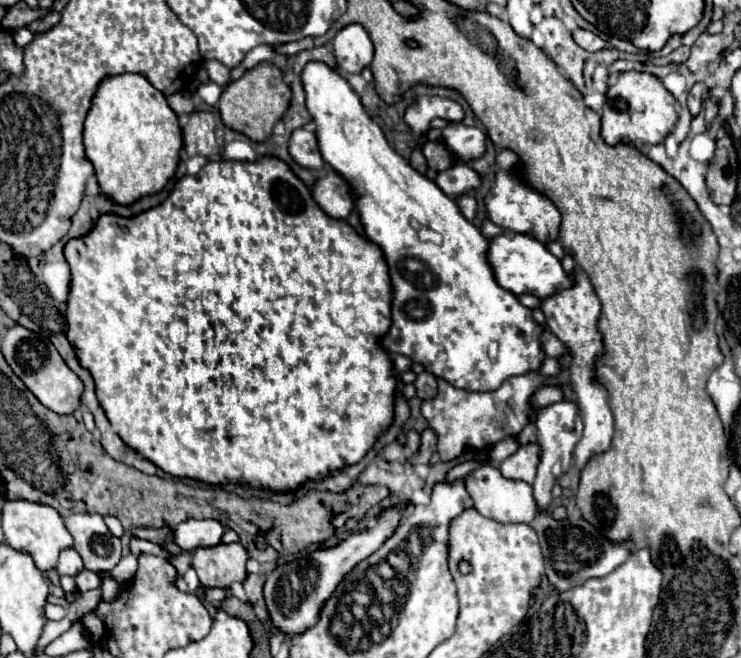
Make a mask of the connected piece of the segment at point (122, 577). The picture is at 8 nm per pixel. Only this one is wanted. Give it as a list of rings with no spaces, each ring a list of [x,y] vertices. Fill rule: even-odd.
[[[127,554],[127,556],[123,556],[119,560],[119,564],[115,568],[111,568],[109,572],[97,572],[97,576],[99,576],[99,580],[109,576],[109,578],[117,580],[123,586],[123,584],[127,584],[135,576],[135,572],[137,572],[137,558],[133,554]]]

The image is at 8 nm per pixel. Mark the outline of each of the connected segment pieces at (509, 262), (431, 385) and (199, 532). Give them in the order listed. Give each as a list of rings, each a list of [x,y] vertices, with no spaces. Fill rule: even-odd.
[[[501,234],[495,236],[489,246],[489,262],[495,272],[495,280],[499,286],[513,294],[531,294],[539,300],[545,300],[561,290],[567,290],[575,284],[575,276],[567,274],[561,266],[561,262],[535,238],[529,234]]]
[[[421,372],[415,380],[415,388],[417,388],[417,396],[421,400],[427,400],[427,398],[433,398],[437,394],[437,378],[429,372]]]
[[[187,520],[173,528],[173,542],[183,550],[195,550],[195,548],[209,548],[217,546],[221,542],[225,528],[217,520]]]

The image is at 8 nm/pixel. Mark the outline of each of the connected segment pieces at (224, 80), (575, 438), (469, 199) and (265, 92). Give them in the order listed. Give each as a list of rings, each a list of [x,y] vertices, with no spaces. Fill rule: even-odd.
[[[205,60],[205,70],[207,70],[211,82],[215,82],[219,86],[229,84],[229,68],[225,68],[221,62],[217,62],[217,60]]]
[[[561,400],[561,402],[555,402],[551,406],[545,406],[537,416],[537,430],[539,430],[537,434],[539,434],[539,444],[541,444],[541,462],[537,468],[533,492],[535,492],[537,508],[541,512],[547,512],[547,508],[551,504],[551,490],[559,482],[559,478],[569,470],[575,444],[579,442],[581,432],[583,432],[583,422],[579,418],[577,404]]]
[[[471,194],[459,196],[459,198],[457,198],[457,204],[459,204],[459,208],[461,208],[461,212],[463,212],[463,216],[465,216],[467,220],[473,220],[473,218],[475,218],[477,202],[475,202],[475,198],[473,198]]]
[[[259,64],[243,74],[243,78],[223,88],[219,98],[219,114],[227,128],[245,134],[253,142],[263,142],[273,132],[275,122],[283,118],[289,108],[291,88],[283,82],[283,72],[273,64]]]

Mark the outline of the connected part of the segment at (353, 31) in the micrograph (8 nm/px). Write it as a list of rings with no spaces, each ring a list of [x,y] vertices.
[[[349,24],[333,38],[337,66],[345,74],[361,74],[373,60],[373,42],[359,24]]]

